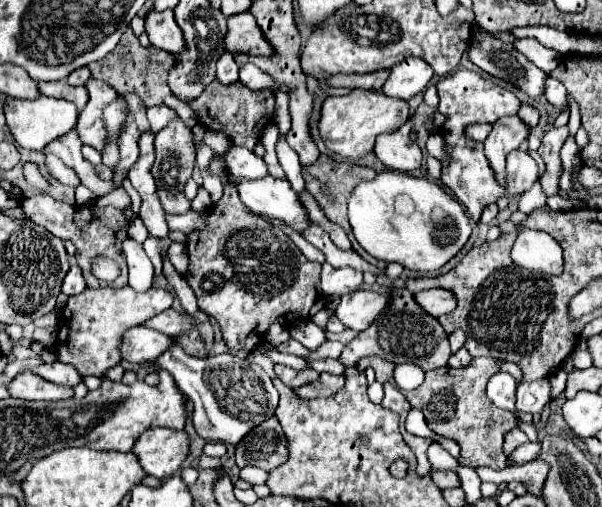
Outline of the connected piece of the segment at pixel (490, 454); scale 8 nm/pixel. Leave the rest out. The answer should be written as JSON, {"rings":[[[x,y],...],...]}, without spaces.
{"rings":[[[473,358],[469,366],[455,370],[449,366],[425,372],[425,382],[409,392],[403,392],[411,406],[419,408],[425,414],[429,428],[443,436],[451,438],[461,446],[459,462],[463,466],[487,466],[493,470],[505,468],[503,440],[509,430],[517,426],[517,414],[493,406],[485,394],[485,384],[491,374],[497,372],[495,358]]]}

